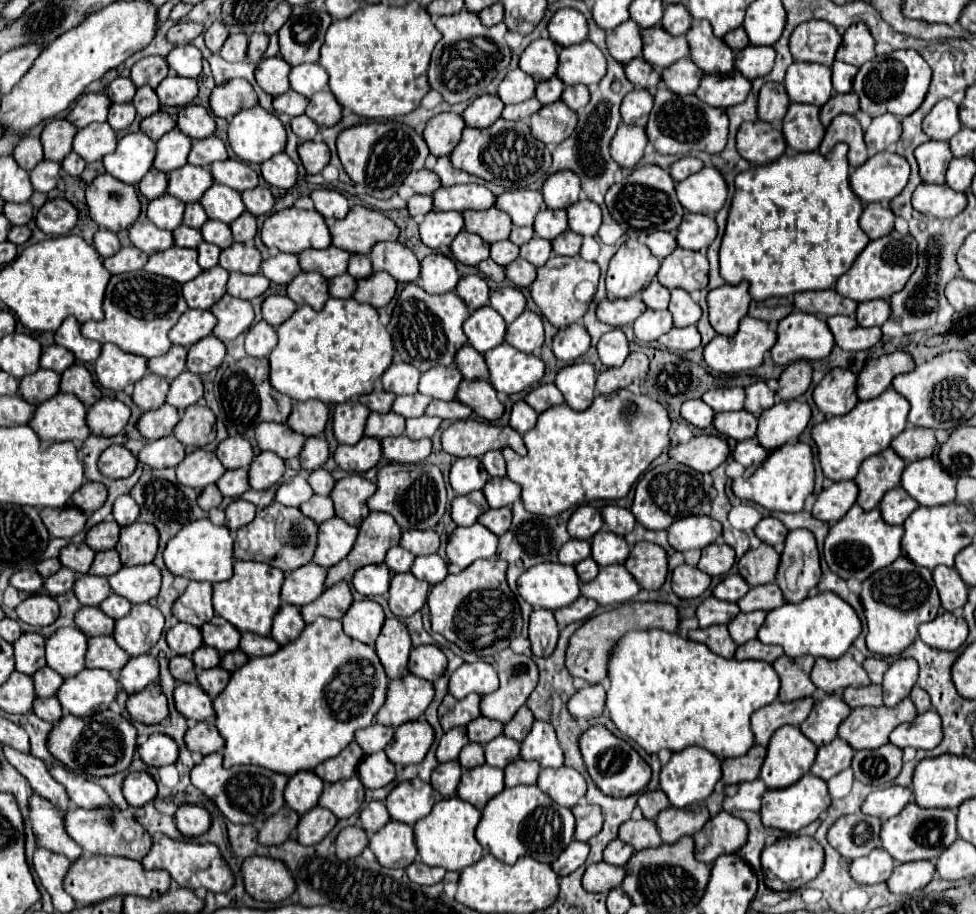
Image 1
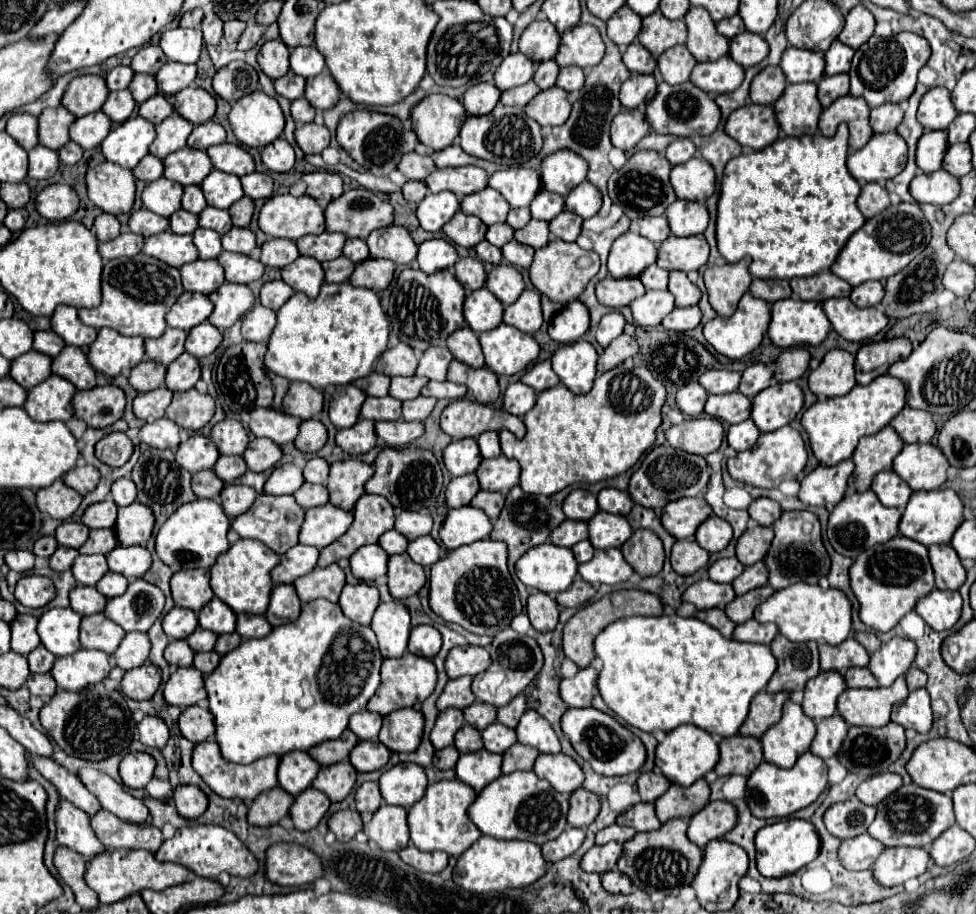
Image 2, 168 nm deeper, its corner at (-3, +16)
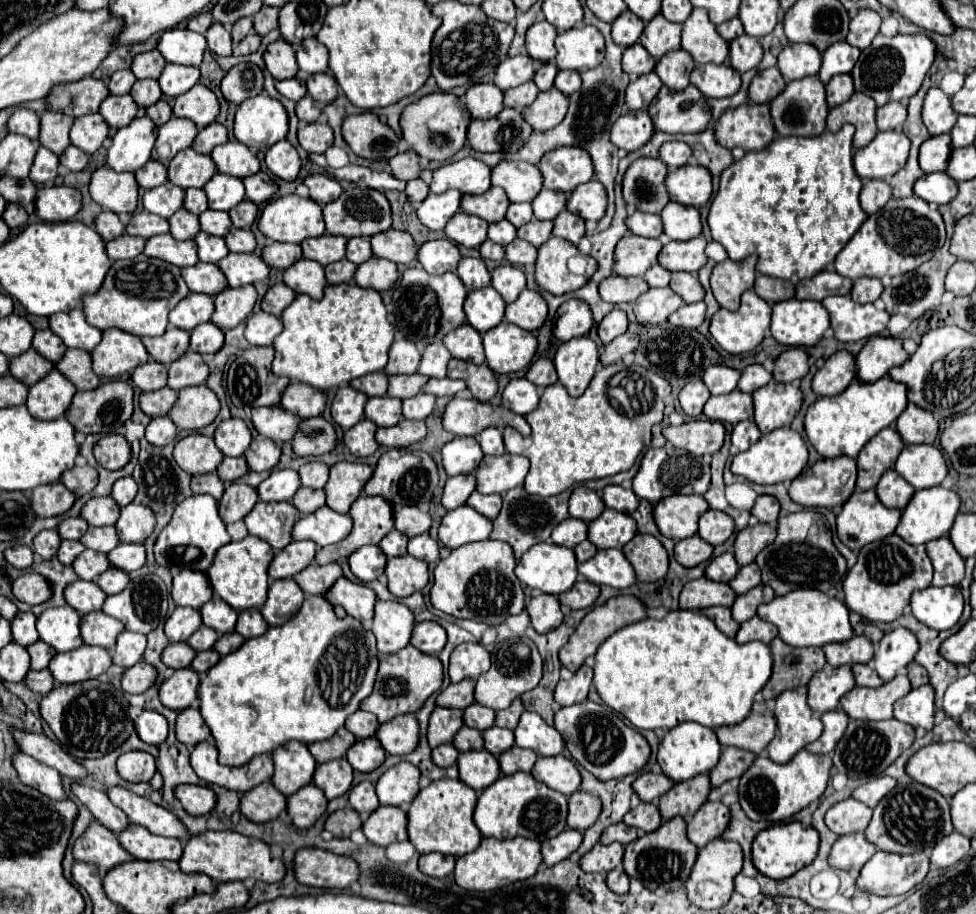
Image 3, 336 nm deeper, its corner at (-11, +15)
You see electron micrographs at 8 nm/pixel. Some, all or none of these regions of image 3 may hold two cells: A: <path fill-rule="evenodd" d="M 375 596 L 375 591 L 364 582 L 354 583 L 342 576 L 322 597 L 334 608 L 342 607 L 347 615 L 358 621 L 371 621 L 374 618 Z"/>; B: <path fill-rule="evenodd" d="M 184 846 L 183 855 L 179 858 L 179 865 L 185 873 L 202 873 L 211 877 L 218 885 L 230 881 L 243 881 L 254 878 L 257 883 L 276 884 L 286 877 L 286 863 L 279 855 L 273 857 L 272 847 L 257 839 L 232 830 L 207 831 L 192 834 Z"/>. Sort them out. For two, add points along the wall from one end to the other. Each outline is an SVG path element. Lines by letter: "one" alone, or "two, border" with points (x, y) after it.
A: one
B: one

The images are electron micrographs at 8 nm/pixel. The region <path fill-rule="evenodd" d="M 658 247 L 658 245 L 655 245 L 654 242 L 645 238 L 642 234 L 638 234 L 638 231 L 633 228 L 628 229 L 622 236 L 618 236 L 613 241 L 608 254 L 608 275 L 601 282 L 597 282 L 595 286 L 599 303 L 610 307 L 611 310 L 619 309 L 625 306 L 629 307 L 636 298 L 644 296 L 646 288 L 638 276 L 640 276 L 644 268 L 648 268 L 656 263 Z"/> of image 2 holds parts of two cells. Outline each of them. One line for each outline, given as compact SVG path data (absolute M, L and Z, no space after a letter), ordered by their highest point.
M630 228L613 241L607 261L608 275L612 278L638 278L644 268L656 263L658 245Z
M609 275L597 282L595 290L599 303L611 310L629 307L636 298L646 294L646 288L639 278L616 279Z

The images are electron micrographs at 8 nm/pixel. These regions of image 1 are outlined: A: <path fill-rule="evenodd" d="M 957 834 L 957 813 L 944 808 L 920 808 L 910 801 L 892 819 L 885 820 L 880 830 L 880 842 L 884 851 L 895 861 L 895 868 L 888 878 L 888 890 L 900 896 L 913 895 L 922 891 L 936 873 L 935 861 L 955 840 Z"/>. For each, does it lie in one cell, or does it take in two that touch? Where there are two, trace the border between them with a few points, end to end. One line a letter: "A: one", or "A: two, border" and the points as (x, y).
A: two, border (895, 863), (919, 859), (929, 860), (934, 863)

